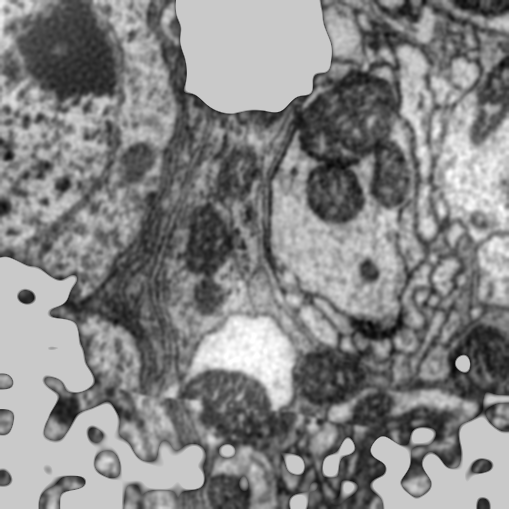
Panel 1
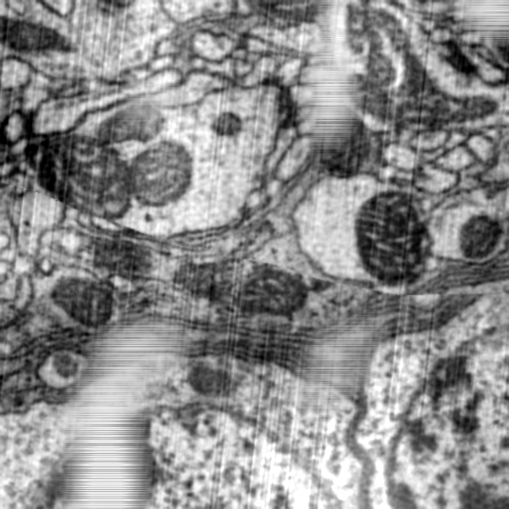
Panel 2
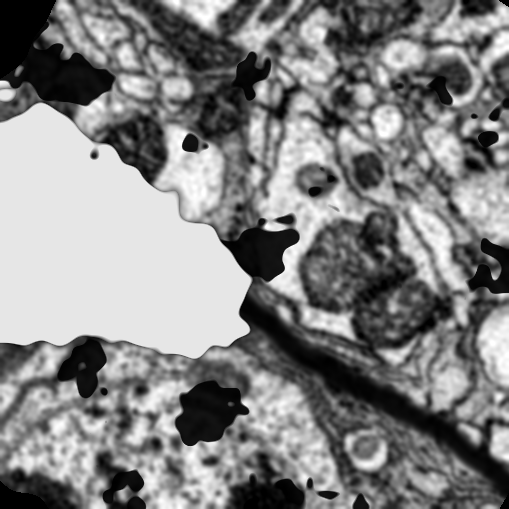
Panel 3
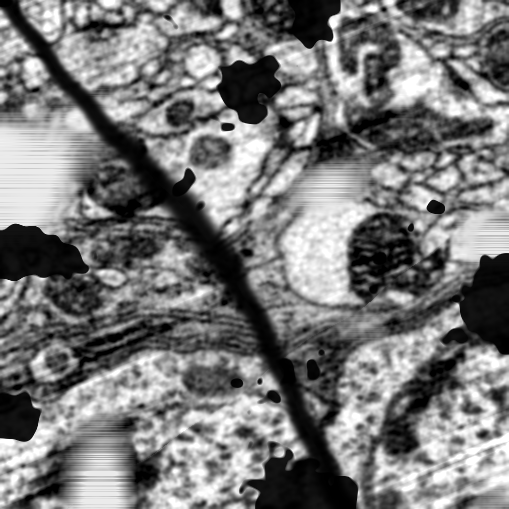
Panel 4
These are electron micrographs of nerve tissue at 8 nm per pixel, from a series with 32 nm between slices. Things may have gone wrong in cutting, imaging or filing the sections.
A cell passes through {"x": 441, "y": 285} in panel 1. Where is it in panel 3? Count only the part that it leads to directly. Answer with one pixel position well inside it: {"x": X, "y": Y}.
{"x": 387, "y": 122}

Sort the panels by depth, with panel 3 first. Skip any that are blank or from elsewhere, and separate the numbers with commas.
3, 4, 2, 1

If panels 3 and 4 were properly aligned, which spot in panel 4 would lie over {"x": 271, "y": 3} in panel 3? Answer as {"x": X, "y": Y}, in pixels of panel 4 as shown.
{"x": 357, "y": 58}

